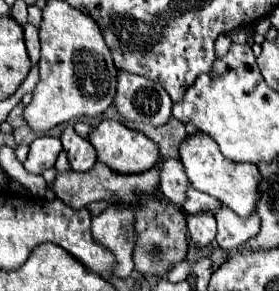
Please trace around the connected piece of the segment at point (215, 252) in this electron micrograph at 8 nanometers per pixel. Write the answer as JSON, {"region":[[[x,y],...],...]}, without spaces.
{"region":[[[213,248],[211,254],[209,254],[213,266],[211,266],[211,272],[215,272],[219,266],[223,266],[227,260],[229,260],[229,250],[223,250],[223,248]]]}

